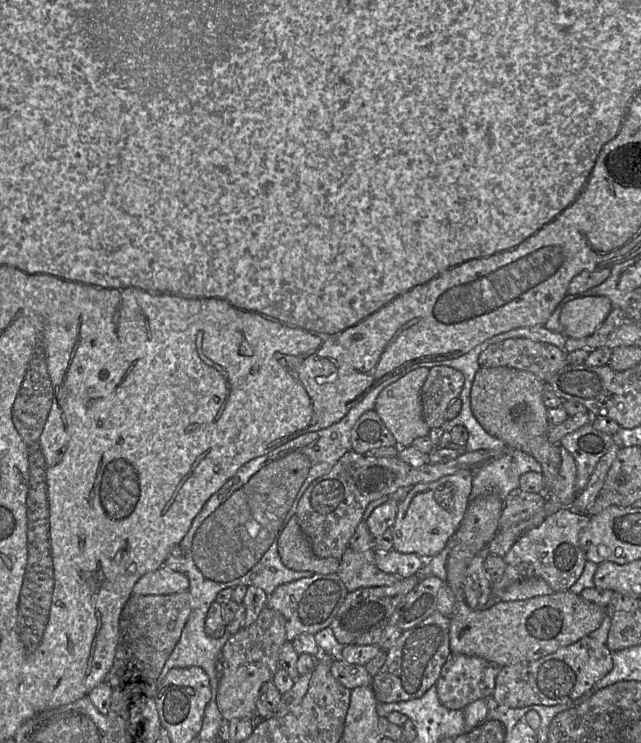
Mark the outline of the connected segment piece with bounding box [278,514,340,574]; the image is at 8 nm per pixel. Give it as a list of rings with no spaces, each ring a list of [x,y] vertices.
[[[296,514],[290,518],[279,536],[278,552],[282,563],[294,571],[333,574],[340,566],[339,559],[320,558],[314,554],[310,542],[301,530]]]

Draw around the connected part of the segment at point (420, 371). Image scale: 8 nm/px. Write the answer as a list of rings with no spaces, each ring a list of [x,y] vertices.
[[[408,367],[406,373],[400,378],[387,385],[379,393],[374,410],[393,434],[397,446],[409,447],[412,442],[429,434],[430,428],[422,416],[421,389],[429,374],[426,367]]]

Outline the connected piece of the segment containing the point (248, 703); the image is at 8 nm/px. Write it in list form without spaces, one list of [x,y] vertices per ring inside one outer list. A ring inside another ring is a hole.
[[[267,605],[262,609],[250,627],[241,628],[229,637],[220,654],[219,661],[222,663],[222,675],[217,694],[217,705],[225,722],[233,719],[253,719],[256,717],[256,699],[258,693],[264,683],[272,681],[275,673],[280,668],[279,655],[286,641],[284,617]]]

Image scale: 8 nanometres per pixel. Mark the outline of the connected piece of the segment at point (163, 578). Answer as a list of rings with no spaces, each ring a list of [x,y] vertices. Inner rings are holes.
[[[163,565],[161,568],[142,576],[133,588],[136,596],[170,595],[188,592],[189,579],[181,573]]]

